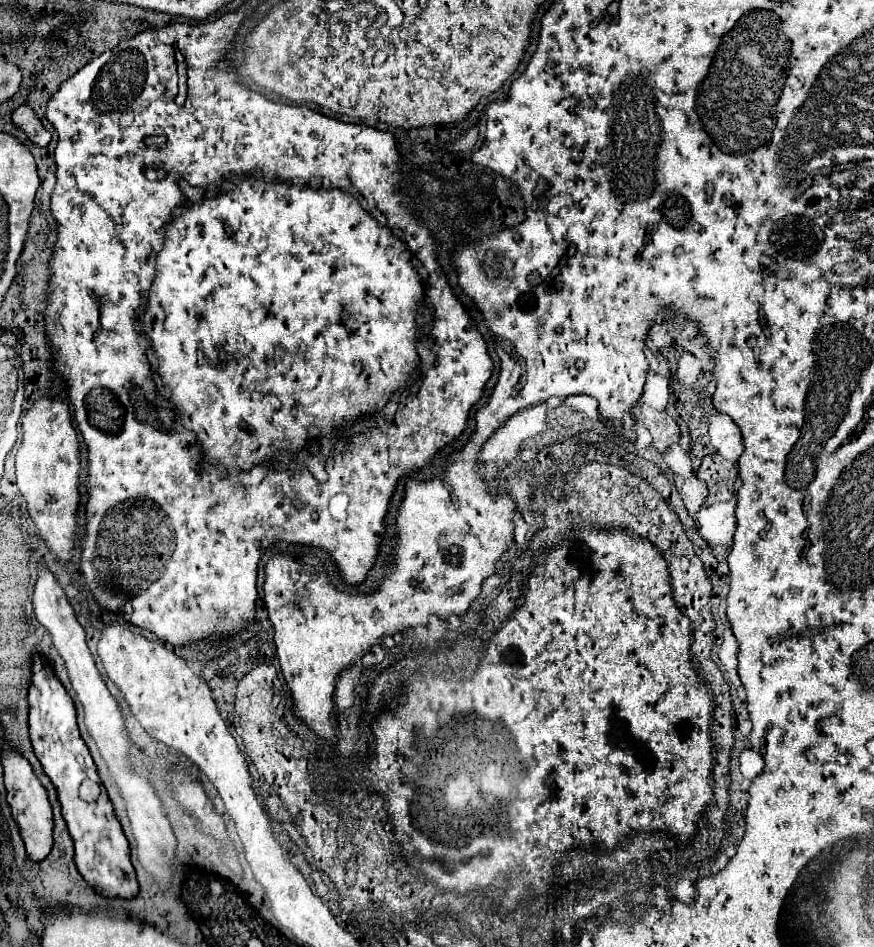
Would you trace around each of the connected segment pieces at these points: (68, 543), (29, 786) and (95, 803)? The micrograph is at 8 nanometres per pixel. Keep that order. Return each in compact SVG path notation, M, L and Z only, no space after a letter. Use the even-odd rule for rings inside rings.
M41 397L27 411L21 421L23 441L15 457L17 467L17 487L27 499L29 515L49 549L63 561L71 561L75 527L77 527L77 507L79 507L79 441L71 423L69 409L63 401Z
M3 751L1 757L3 757L3 767L5 767L7 803L11 807L11 815L23 837L27 857L31 861L43 861L53 847L53 813L51 813L49 799L47 799L47 791L43 791L43 785L35 777L29 761L25 761L19 753Z
M33 657L31 667L31 687L27 693L29 737L45 775L57 789L61 813L75 843L75 865L83 879L95 889L95 893L109 899L133 899L139 893L139 885L135 879L135 869L129 861L129 843L113 813L113 805L105 793L105 787L99 781L89 749L79 735L75 705L55 673L43 671L43 657Z

